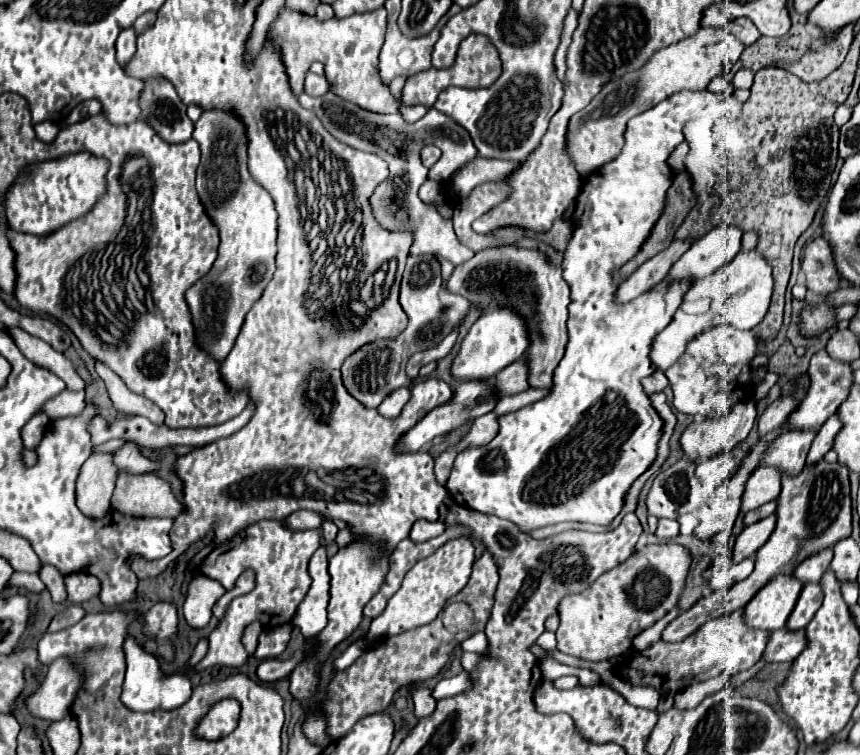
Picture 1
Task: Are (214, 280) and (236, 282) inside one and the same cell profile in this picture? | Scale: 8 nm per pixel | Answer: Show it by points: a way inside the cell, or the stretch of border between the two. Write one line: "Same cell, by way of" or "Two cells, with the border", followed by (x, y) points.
Same cell, by way of (232, 272)

